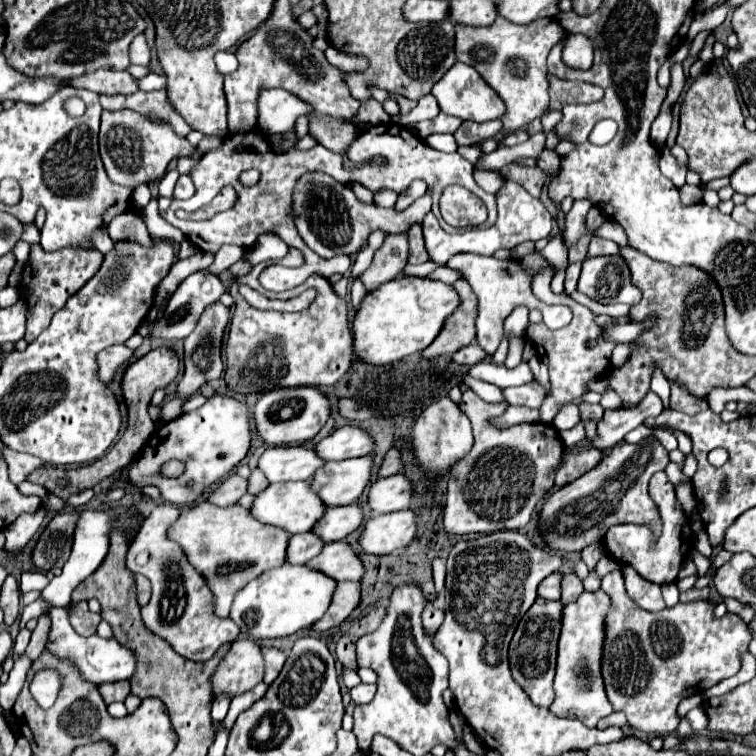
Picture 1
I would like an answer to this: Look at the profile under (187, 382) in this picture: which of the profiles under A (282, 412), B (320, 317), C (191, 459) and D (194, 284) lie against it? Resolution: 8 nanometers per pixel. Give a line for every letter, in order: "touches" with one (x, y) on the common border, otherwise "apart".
A: apart
B: touches (230, 317)
C: touches (172, 420)
D: touches (199, 317)

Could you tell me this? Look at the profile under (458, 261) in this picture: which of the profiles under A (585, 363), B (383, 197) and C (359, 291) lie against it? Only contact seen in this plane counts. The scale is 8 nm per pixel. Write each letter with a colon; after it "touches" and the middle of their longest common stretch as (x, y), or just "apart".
A: touches (549, 303)
B: apart
C: apart

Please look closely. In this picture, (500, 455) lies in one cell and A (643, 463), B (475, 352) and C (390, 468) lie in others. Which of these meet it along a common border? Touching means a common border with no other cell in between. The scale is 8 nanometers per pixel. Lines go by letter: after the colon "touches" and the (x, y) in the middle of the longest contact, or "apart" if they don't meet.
A: touches (548, 494)
B: apart
C: apart

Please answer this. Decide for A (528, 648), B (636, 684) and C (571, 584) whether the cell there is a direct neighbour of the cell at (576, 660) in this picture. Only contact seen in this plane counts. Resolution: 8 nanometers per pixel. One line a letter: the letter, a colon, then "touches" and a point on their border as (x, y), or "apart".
A: touches (560, 631)
B: touches (602, 649)
C: touches (576, 599)

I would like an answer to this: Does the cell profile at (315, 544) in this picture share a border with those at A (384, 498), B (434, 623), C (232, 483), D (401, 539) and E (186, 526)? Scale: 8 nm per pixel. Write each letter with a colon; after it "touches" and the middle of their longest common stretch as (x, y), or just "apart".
A: apart
B: apart
C: apart
D: apart
E: touches (286, 548)

